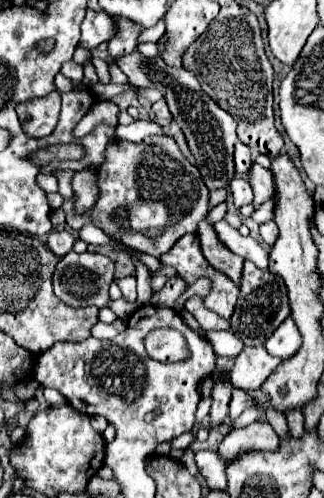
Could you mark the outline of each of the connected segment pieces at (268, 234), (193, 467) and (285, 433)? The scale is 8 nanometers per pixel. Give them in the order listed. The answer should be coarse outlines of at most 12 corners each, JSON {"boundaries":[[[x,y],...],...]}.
{"boundaries":[[[276,223],[260,225],[260,235],[268,245],[278,239]],[[184,451],[182,463],[194,477],[202,477],[194,461],[194,453]],[[268,409],[266,419],[280,439],[290,437],[282,413]]]}

